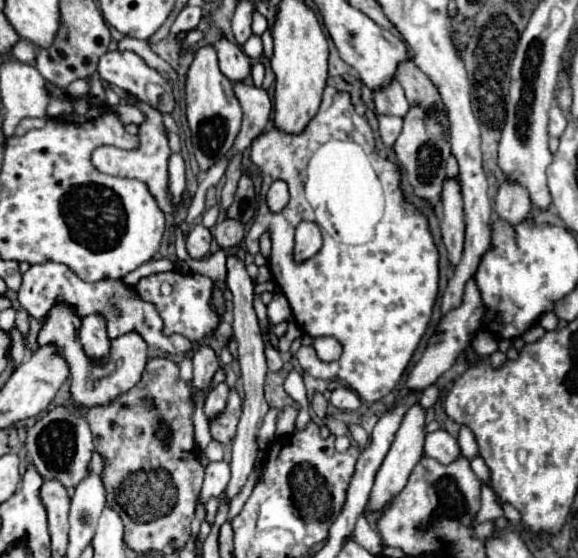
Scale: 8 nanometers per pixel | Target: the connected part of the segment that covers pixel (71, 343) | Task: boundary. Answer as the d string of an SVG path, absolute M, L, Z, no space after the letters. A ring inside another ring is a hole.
M56 305L52 307L52 311L46 317L46 323L38 335L38 343L40 345L56 345L60 355L64 357L64 361L68 363L70 369L70 395L74 401L76 409L90 409L90 407L100 407L100 405L108 405L112 403L118 395L126 393L128 389L132 389L138 381L140 375L146 367L148 361L148 345L144 343L144 339L140 335L134 335L134 331L130 335L118 337L110 343L110 355L104 363L96 363L92 359L88 359L88 355L84 353L82 345L79 343L78 333L81 319L73 311L70 311L66 305Z

